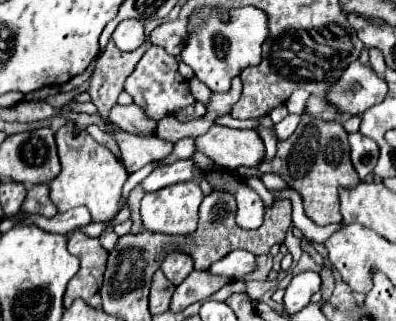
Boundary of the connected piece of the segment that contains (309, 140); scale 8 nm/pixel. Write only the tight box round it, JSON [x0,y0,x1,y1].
[257,115,361,225]

